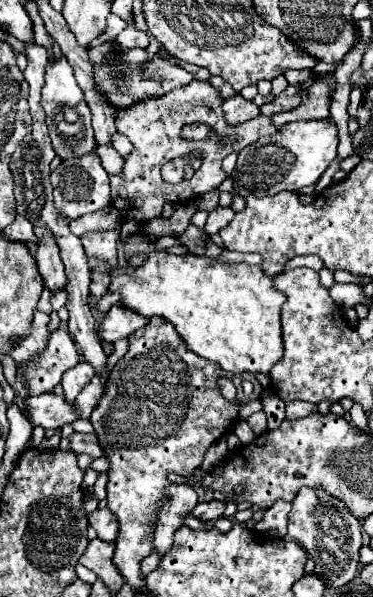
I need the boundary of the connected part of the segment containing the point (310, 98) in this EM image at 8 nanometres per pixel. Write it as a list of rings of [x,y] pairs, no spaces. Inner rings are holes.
[[[312,75],[310,79],[306,79],[301,85],[301,104],[298,110],[291,110],[290,118],[272,118],[274,125],[282,126],[286,123],[299,120],[320,120],[326,119],[330,115],[330,95],[334,91],[334,77],[328,75],[326,79],[324,77],[318,77],[318,75]]]

